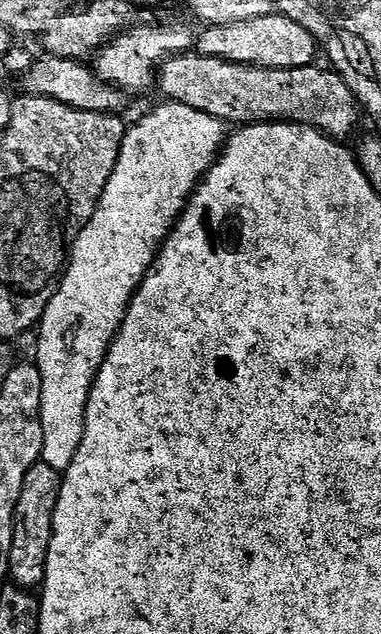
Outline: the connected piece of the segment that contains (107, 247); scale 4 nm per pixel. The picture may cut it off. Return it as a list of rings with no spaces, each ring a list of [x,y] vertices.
[[[168,100],[161,103],[163,104],[147,113],[139,122],[128,127],[113,174],[102,191],[93,218],[79,231],[79,237],[71,245],[67,267],[62,273],[59,287],[55,289],[53,298],[48,302],[45,314],[37,325],[39,349],[36,350],[34,359],[41,374],[41,460],[61,474],[69,470],[73,454],[77,454],[77,446],[81,446],[91,387],[112,340],[119,332],[127,307],[147,275],[156,253],[186,207],[187,199],[202,175],[215,163],[226,143],[227,126],[223,121],[181,103]]]

